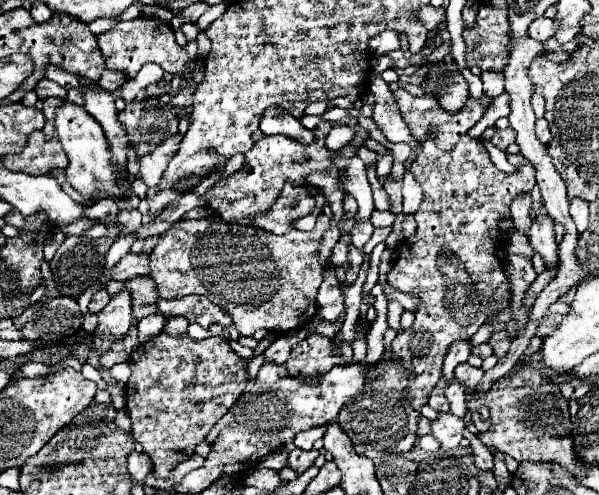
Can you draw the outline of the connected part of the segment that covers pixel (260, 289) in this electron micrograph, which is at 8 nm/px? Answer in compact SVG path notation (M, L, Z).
M318 214L316 226L310 232L290 230L284 236L270 234L266 230L244 226L238 222L208 222L208 220L180 220L166 230L158 246L150 254L150 276L158 286L158 292L166 300L184 298L190 294L202 294L226 308L234 320L234 326L242 336L254 336L256 330L282 334L300 326L306 326L316 314L316 292L322 284L322 266L318 262L318 246L322 234L330 228L330 218Z

